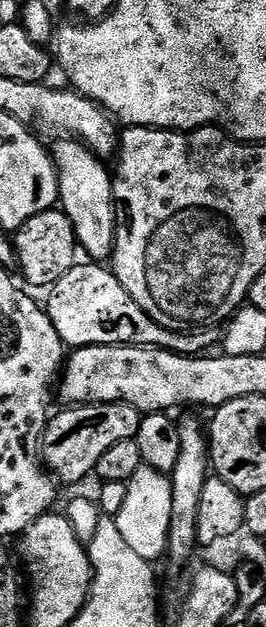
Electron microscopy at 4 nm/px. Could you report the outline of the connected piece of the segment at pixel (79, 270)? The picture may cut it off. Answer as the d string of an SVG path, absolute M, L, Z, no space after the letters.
M99 262L86 263L76 263L75 267L69 270L69 274L65 274L65 278L58 280L50 289L51 297L48 298L47 304L45 303L46 314L68 349L92 348L98 344L118 344L120 346L164 348L167 352L175 352L179 356L202 356L211 350L214 344L215 347L222 345L224 338L222 327L207 326L202 330L182 332L161 326L156 320L149 318L149 314L145 314L141 310L141 306L137 306L137 302L133 302L133 298L125 290L125 286L121 286L121 282L115 277L114 271L110 267Z

